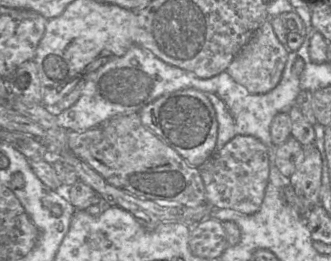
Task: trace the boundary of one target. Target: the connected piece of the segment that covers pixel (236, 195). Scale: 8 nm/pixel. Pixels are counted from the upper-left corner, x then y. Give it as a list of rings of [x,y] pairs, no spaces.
[[[236,135],[222,149],[215,150],[198,169],[205,187],[206,202],[212,208],[232,209],[247,215],[260,209],[269,179],[269,156],[267,147],[258,138]]]

